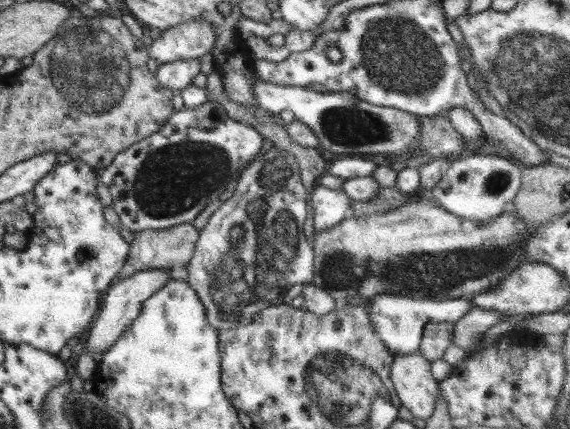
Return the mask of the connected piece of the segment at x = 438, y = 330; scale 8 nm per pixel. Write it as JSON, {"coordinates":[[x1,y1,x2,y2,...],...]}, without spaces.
{"coordinates":[[449,321,426,324,417,352,430,362,441,360,445,350,451,345,454,323]]}

